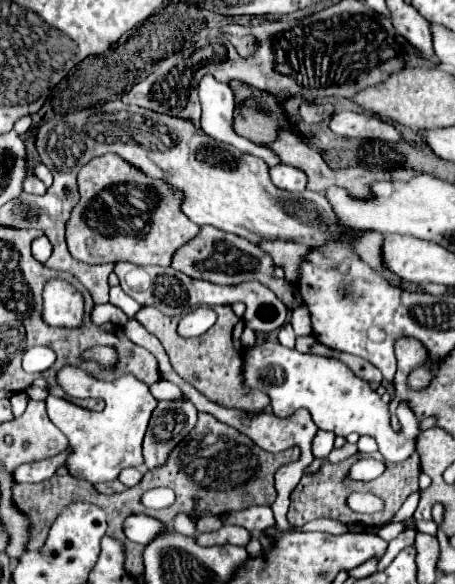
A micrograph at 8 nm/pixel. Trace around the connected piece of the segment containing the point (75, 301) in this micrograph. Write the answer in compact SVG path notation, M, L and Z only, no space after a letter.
M50 280L44 286L44 320L50 326L76 328L84 316L82 296L62 280Z

